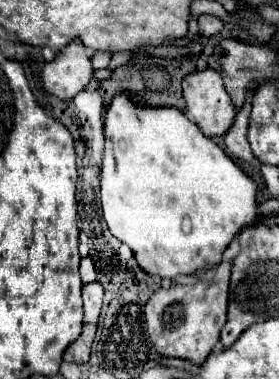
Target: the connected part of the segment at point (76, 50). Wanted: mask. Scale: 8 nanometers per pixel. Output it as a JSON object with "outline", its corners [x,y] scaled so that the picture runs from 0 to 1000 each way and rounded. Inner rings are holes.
{"outline":[[[254,103],[247,119],[161,172],[147,214],[183,251],[211,261],[254,261],[312,230],[312,219],[333,208],[333,193],[341,182],[305,119],[290,103]]]}

